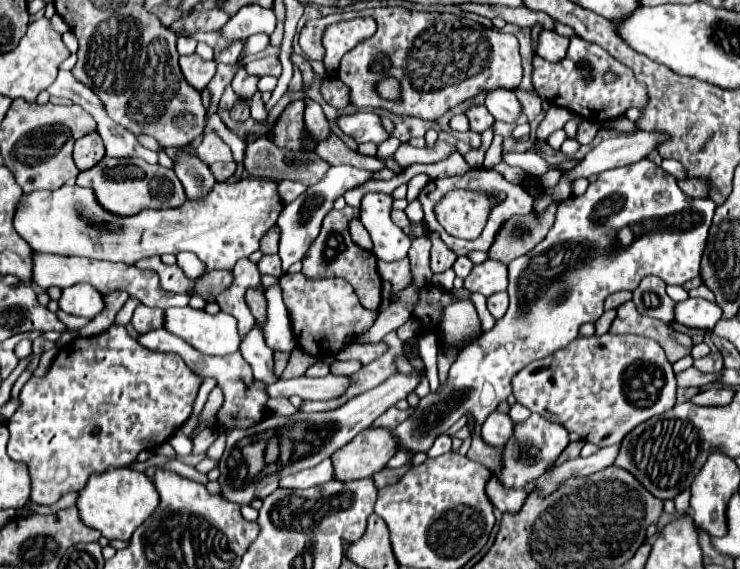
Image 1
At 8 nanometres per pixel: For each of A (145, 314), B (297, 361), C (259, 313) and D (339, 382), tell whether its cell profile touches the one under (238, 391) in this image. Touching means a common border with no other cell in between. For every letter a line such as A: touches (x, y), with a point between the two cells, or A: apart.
A: touches (152, 330)
B: apart
C: apart
D: touches (267, 391)

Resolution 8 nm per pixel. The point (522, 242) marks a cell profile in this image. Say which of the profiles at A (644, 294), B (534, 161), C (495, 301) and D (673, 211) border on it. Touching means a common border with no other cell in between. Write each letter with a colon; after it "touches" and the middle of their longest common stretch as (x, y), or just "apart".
A: apart
B: apart
C: apart
D: touches (540, 241)

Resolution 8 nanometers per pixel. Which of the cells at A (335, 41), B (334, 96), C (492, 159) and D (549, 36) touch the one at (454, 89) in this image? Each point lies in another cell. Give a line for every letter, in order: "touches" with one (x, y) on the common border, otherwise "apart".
A: touches (355, 44)
B: touches (346, 86)
C: apart
D: apart

